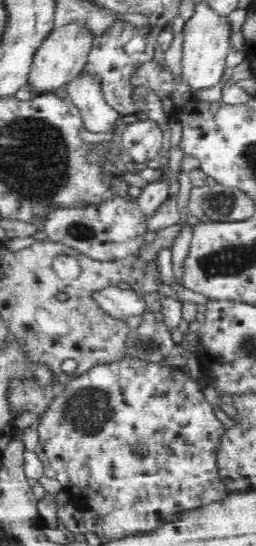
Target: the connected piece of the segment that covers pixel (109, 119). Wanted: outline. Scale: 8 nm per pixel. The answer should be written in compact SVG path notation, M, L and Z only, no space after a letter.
M84 70L67 86L67 94L81 113L87 135L113 133L119 114L107 105L99 76Z

